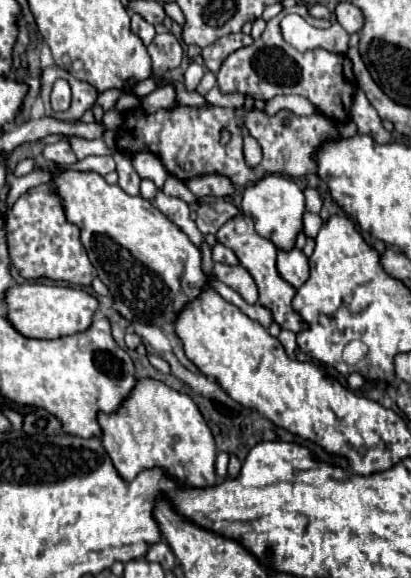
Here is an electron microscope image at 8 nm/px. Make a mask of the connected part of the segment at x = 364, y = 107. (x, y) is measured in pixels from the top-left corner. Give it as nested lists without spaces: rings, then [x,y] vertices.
[[[357,89],[355,95],[353,95],[351,119],[357,123],[359,133],[371,135],[377,143],[389,143],[391,141],[391,133],[385,131],[379,115],[371,109],[371,103],[367,101],[367,97],[365,97],[365,93],[361,89]]]

